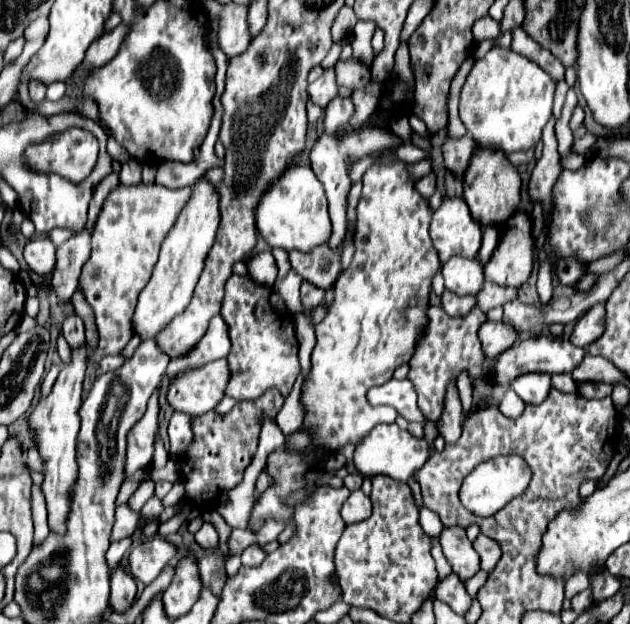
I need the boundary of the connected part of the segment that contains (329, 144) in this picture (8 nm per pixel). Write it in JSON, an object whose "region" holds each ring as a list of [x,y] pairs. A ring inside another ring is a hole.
{"region":[[[364,129],[356,135],[350,135],[350,137],[344,137],[342,141],[338,141],[334,135],[320,135],[316,139],[316,143],[312,145],[310,149],[310,155],[308,155],[308,161],[310,161],[310,167],[314,171],[314,175],[320,179],[320,183],[324,185],[324,191],[326,191],[326,199],[328,199],[328,213],[330,213],[330,219],[332,219],[332,237],[330,237],[330,245],[332,247],[338,247],[340,241],[344,239],[344,231],[346,231],[346,205],[348,205],[348,193],[350,193],[350,187],[352,187],[352,179],[350,179],[350,167],[362,159],[362,157],[368,157],[370,153],[380,153],[380,151],[396,151],[404,141],[394,135],[394,133],[388,133],[384,129]]]}

